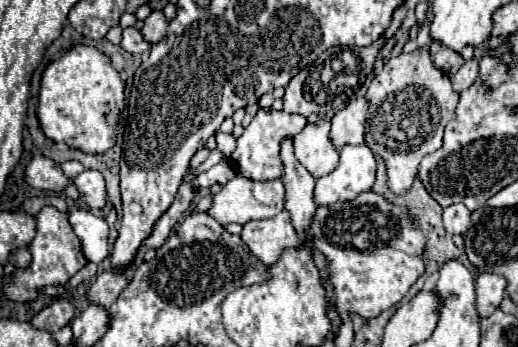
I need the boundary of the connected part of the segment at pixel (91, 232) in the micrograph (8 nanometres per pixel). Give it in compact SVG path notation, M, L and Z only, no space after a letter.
M70 207L68 217L70 217L70 225L72 225L76 237L82 243L84 257L92 263L102 263L110 253L106 221L102 217L92 215L90 211L78 209L78 207Z

